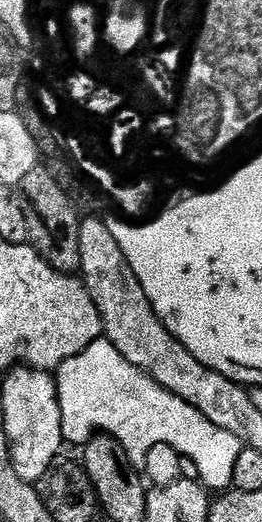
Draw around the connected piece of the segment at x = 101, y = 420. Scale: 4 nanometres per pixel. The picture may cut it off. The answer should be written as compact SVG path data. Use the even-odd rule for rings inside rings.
M104 337L96 339L83 353L71 357L71 361L63 361L63 365L55 372L57 380L57 396L59 397L59 409L63 421L63 440L66 444L78 443L84 445L98 433L104 433L115 437L123 449L127 449L127 457L135 465L144 464L147 453L155 449L155 445L171 445L183 458L190 458L199 469L200 482L210 492L224 493L233 486L233 474L235 473L235 461L243 449L243 444L235 433L227 433L227 429L219 429L219 425L211 425L199 409L187 405L175 393L163 389L147 373L143 373L115 345L110 339Z

